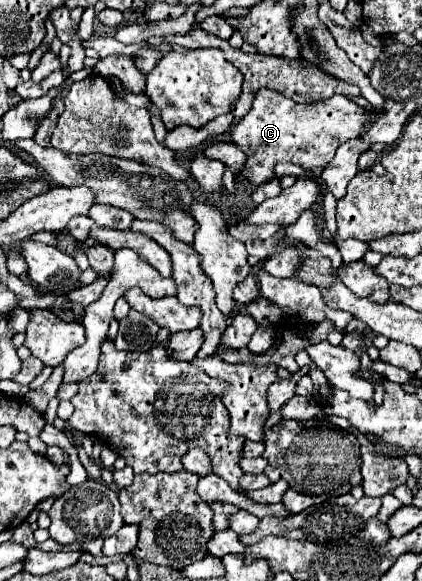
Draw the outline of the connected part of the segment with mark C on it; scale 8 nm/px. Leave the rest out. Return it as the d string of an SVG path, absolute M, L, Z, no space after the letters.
M261 89L251 111L231 131L231 139L247 155L241 177L261 185L273 179L273 167L277 161L291 161L303 169L325 169L337 147L359 137L367 125L371 125L371 119L365 109L347 101L343 95L335 95L323 103L299 105L281 93Z

